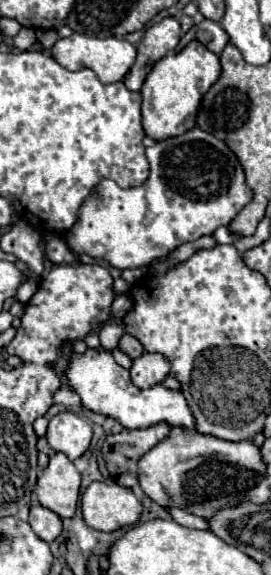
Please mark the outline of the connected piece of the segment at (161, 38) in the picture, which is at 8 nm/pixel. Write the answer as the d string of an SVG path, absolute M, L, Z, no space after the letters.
M172 16L150 26L138 44L138 56L136 56L134 66L130 68L128 76L124 76L126 88L134 90L134 92L140 90L146 80L146 74L152 70L154 62L158 62L162 56L166 56L170 50L174 50L180 42L180 36L182 36L180 22Z

